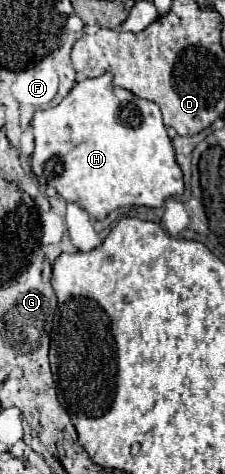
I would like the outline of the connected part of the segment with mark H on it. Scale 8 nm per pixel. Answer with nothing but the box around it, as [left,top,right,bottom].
[30,73,184,221]

